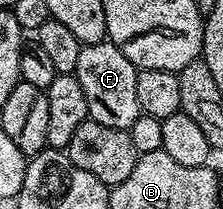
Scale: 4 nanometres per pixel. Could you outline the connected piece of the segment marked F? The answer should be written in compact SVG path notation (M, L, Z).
M108 40L97 42L91 46L83 45L80 60L76 60L73 75L80 80L80 88L84 88L84 100L88 100L89 121L108 124L108 128L130 129L131 124L136 121L140 113L140 100L136 100L138 71L138 67L130 63L128 56L124 56L124 52L120 52L120 48L116 48Z

